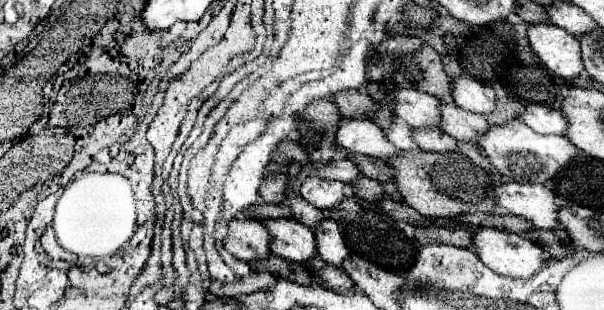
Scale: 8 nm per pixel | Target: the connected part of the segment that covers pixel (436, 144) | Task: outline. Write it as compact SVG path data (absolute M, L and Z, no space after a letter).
M431 128L413 130L411 138L423 150L433 150L433 152L449 152L449 150L453 150L453 152L457 152L457 140L451 138L449 134L445 134L443 130L431 130Z

